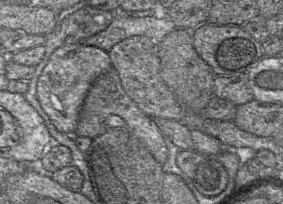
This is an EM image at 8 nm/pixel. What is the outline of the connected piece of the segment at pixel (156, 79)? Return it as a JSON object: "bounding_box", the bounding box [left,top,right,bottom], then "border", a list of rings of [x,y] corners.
{"bounding_box":[108,36,207,131],"border":[[[132,36],[113,46],[108,55],[111,67],[119,75],[124,92],[144,114],[151,118],[178,121],[190,131],[202,131],[204,119],[207,118],[200,113],[186,112],[162,80],[158,43],[153,42],[146,36]]]}

